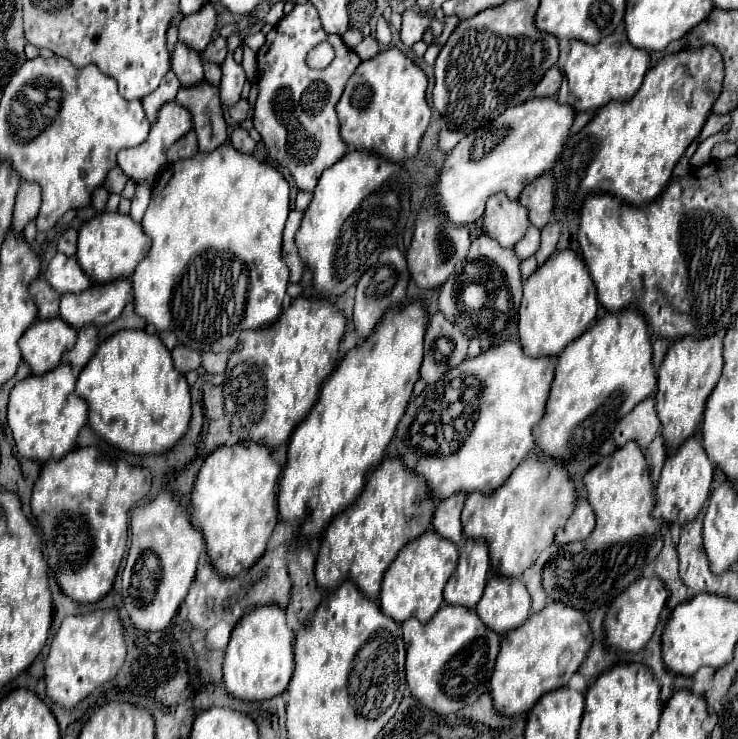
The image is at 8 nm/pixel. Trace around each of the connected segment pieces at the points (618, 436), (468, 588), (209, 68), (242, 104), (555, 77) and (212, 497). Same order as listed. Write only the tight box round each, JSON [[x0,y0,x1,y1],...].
[[614,397,660,449],[444,539,490,609],[202,61,220,87],[226,99,250,123],[534,67,562,97],[192,443,282,577]]

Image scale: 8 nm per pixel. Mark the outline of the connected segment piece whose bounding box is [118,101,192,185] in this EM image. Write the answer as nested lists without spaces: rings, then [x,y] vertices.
[[[170,101],[170,103],[164,103],[160,109],[158,109],[158,115],[156,115],[156,121],[152,123],[150,127],[150,133],[148,133],[148,139],[138,145],[138,147],[132,147],[132,149],[122,149],[118,153],[118,167],[134,181],[148,181],[150,185],[156,181],[156,177],[160,175],[160,171],[166,167],[166,149],[178,141],[182,135],[186,135],[188,131],[192,129],[192,115],[188,113],[188,109],[184,109],[182,105]]]

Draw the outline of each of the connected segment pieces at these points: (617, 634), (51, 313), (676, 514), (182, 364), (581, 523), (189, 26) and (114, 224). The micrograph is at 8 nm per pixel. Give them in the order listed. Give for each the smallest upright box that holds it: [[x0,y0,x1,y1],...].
[[604,577,668,653],[30,277,60,319],[654,435,714,523],[172,345,202,373],[556,499,596,545],[178,3,216,51],[76,211,150,283]]

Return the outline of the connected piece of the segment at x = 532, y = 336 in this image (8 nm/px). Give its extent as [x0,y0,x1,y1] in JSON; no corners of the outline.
[518,249,598,357]

